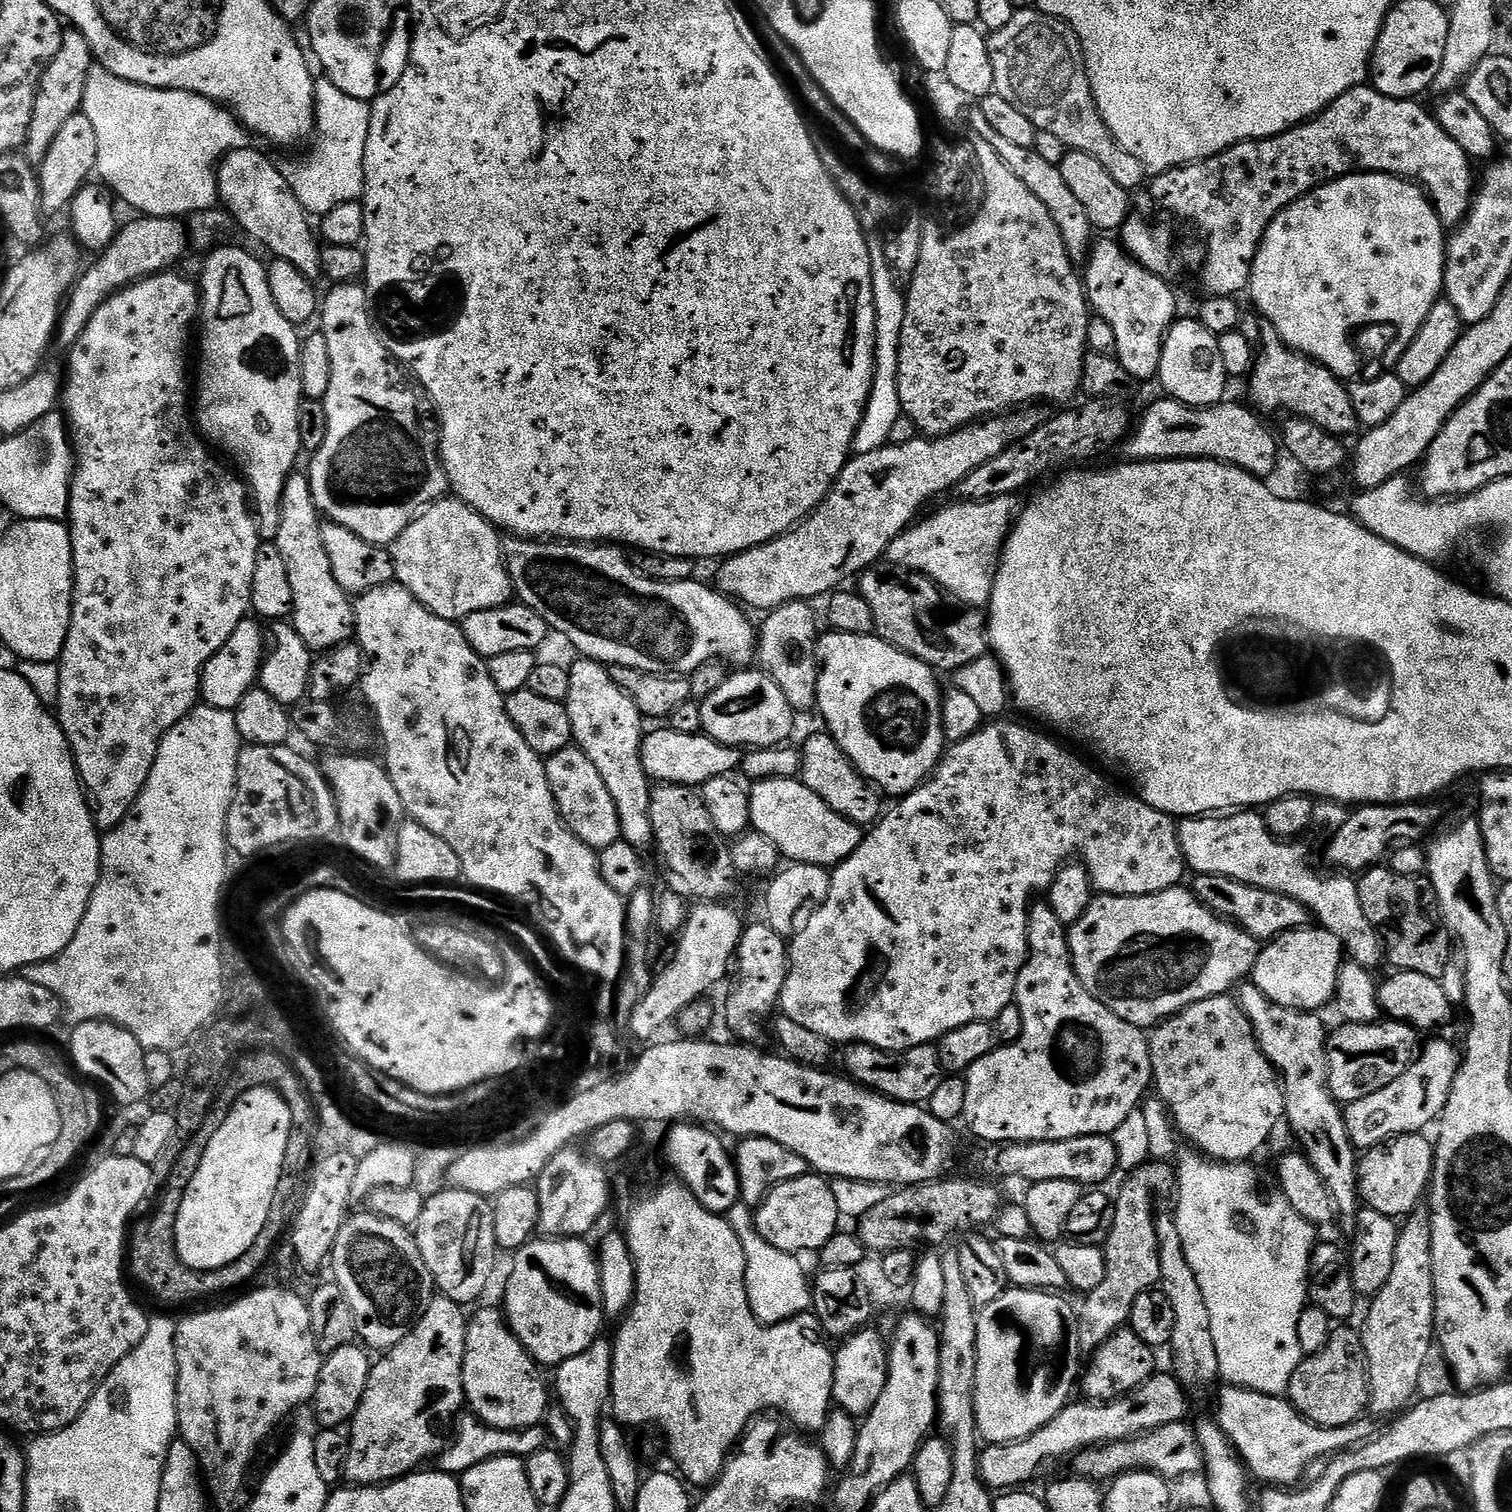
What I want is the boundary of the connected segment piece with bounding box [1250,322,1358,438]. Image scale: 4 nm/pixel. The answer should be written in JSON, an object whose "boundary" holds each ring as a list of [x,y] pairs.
{"boundary":[[[1264,322],[1261,325],[1260,340],[1264,345],[1259,345],[1256,362],[1250,373],[1251,403],[1261,413],[1288,412],[1284,414],[1314,422],[1333,436],[1348,438],[1358,425],[1358,413],[1345,381],[1335,376],[1329,368],[1324,368],[1310,357],[1292,349],[1272,324]]]}

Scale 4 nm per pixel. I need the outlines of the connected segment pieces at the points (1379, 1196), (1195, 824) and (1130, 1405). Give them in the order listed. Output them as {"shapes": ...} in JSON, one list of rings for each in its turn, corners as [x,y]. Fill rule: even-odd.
{"shapes":[[[[1408,1132],[1405,1136],[1393,1136],[1383,1144],[1376,1144],[1367,1149],[1359,1157],[1356,1173],[1360,1199],[1367,1207],[1378,1210],[1378,1214],[1386,1214],[1393,1218],[1407,1218],[1421,1207],[1420,1199],[1425,1199],[1432,1182],[1432,1167],[1436,1161],[1436,1150],[1433,1141],[1427,1140],[1427,1135]]],[[[1236,810],[1231,814],[1209,814],[1199,818],[1184,818],[1179,821],[1180,845],[1184,851],[1184,859],[1193,873],[1201,876],[1225,876],[1234,878],[1243,884],[1258,886],[1266,890],[1274,890],[1302,902],[1308,907],[1309,913],[1318,919],[1319,927],[1333,932],[1345,946],[1347,955],[1355,963],[1364,968],[1375,969],[1375,964],[1384,964],[1386,960],[1386,943],[1381,929],[1373,924],[1368,913],[1360,901],[1360,885],[1351,875],[1332,874],[1336,876],[1323,876],[1312,869],[1308,861],[1308,852],[1300,842],[1280,840],[1269,830],[1263,815],[1256,810]]],[[[1154,1374],[1135,1392],[1107,1402],[1069,1403],[1050,1423],[1032,1436],[1013,1444],[994,1444],[980,1453],[980,1477],[992,1490],[1016,1490],[1028,1483],[1047,1466],[1051,1460],[1075,1457],[1083,1448],[1095,1448],[1115,1440],[1130,1440],[1143,1432],[1152,1432],[1167,1424],[1178,1424],[1188,1412],[1185,1389],[1175,1375]]]]}

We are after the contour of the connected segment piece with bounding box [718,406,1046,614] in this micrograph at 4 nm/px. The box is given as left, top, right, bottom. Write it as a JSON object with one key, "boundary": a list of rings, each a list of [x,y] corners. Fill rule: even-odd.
{"boundary":[[[1028,406],[1015,414],[988,418],[967,428],[960,428],[949,436],[915,438],[901,444],[889,442],[876,450],[853,455],[840,472],[827,499],[807,520],[800,521],[791,532],[785,532],[783,536],[740,552],[737,556],[727,557],[721,563],[724,565],[720,568],[719,591],[749,609],[757,608],[760,614],[767,614],[783,604],[793,604],[796,600],[816,602],[819,596],[827,597],[843,585],[840,584],[843,580],[848,580],[851,576],[859,577],[869,571],[875,565],[872,563],[887,553],[894,538],[921,515],[920,507],[927,500],[932,500],[951,488],[953,491],[960,485],[962,478],[966,478],[966,474],[978,470],[992,458],[998,458],[998,454],[1002,454],[1010,445],[1034,434],[1034,430],[1042,426],[1046,419],[1045,413],[1040,413],[1038,409],[1036,406]]]}

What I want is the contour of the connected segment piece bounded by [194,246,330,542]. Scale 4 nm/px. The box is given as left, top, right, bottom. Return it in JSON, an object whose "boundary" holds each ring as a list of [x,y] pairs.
{"boundary":[[[225,246],[217,248],[207,253],[204,264],[204,273],[198,279],[198,287],[202,297],[200,306],[200,314],[198,317],[200,328],[200,373],[194,376],[194,420],[198,425],[199,431],[213,445],[221,444],[230,455],[236,456],[235,467],[242,473],[243,479],[246,481],[251,499],[254,501],[254,515],[260,526],[261,537],[265,541],[275,541],[278,530],[280,529],[280,518],[282,515],[282,505],[284,503],[284,488],[288,484],[288,478],[293,472],[297,471],[296,464],[302,457],[302,449],[300,447],[300,435],[298,434],[298,410],[302,401],[307,397],[309,400],[323,401],[328,383],[330,382],[330,350],[328,343],[324,337],[323,331],[316,330],[316,333],[309,338],[304,344],[304,349],[300,352],[300,336],[297,325],[291,324],[282,314],[282,310],[278,310],[278,306],[274,300],[274,294],[271,293],[270,282],[268,281],[268,269],[265,261],[260,261],[258,257],[251,256],[244,248],[236,248],[237,246]]]}

